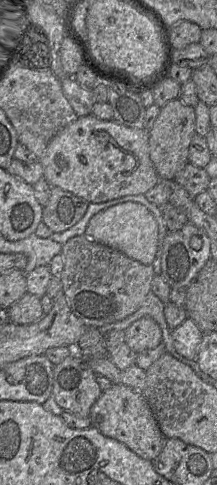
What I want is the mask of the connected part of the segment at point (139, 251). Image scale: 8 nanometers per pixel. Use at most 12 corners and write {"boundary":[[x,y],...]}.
{"boundary":[[141,203],[96,213],[87,238],[152,265],[158,228]]}

